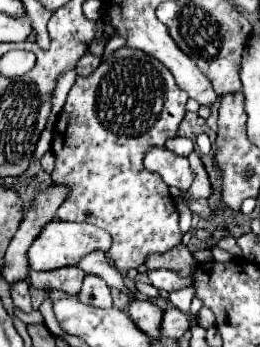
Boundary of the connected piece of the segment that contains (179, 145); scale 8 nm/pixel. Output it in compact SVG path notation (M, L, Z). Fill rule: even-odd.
M175 137L175 139L167 141L165 145L169 147L169 151L173 151L179 157L189 157L195 151L195 143L187 137Z

